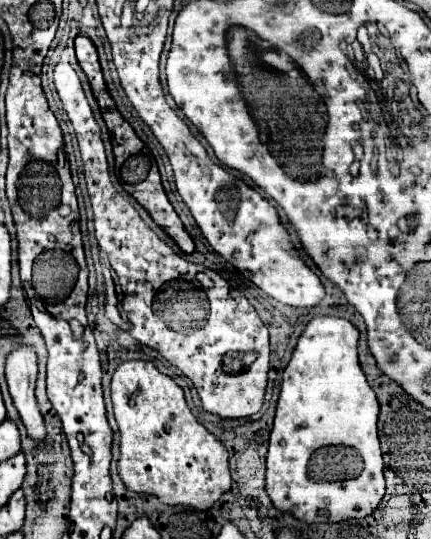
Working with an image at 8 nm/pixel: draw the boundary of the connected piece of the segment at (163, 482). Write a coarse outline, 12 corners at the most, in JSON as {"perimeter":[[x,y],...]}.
{"perimeter":[[153,362],[111,380],[119,476],[163,504],[211,508],[227,448]]}

